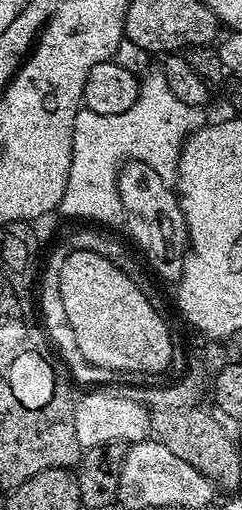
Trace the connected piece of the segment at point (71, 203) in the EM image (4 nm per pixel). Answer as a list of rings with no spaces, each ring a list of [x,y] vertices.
[[[88,110],[78,111],[73,127],[71,174],[67,178],[67,186],[61,199],[60,215],[78,216],[81,220],[98,220],[101,224],[120,225],[126,217],[117,189],[117,174],[122,163],[128,160],[144,160],[145,164],[155,170],[155,174],[159,174],[159,178],[172,181],[177,174],[181,145],[192,132],[205,127],[207,123],[205,114],[201,110],[178,110],[175,114],[167,114],[164,110],[134,110],[114,116],[104,116]]]

